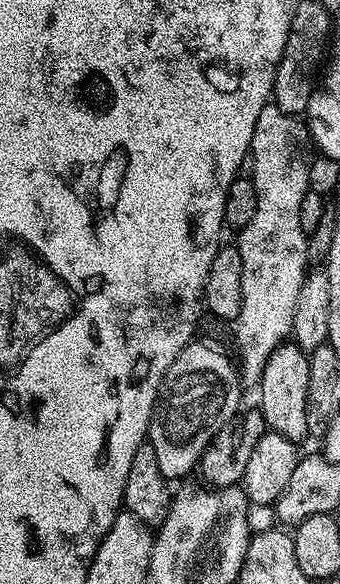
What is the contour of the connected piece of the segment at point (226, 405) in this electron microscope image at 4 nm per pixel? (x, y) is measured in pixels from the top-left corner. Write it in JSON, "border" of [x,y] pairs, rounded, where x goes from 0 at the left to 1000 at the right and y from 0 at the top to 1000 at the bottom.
{"border":[[[585,582],[553,587],[471,652],[471,670],[459,673],[435,728],[429,753],[453,767],[476,815],[518,822],[585,800],[600,765],[624,745],[697,714],[709,700],[706,668],[712,656],[685,615],[679,620],[653,601]]]}

